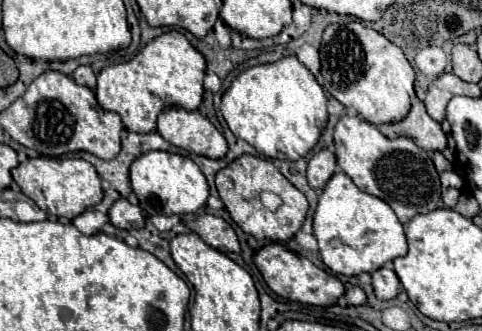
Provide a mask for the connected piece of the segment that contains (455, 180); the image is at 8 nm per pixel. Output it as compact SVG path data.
M454 169L444 171L444 173L440 175L440 179L442 179L442 187L454 187L454 189L460 189L460 191L466 189L464 177L462 177L458 171L454 171Z

